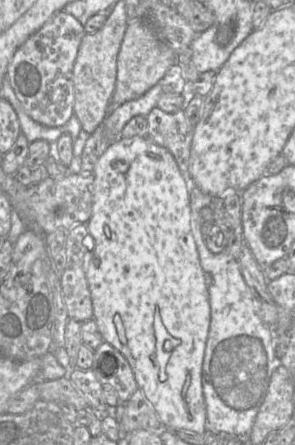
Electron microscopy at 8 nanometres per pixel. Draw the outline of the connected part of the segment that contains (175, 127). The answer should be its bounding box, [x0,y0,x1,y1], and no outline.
[147,106,194,181]

